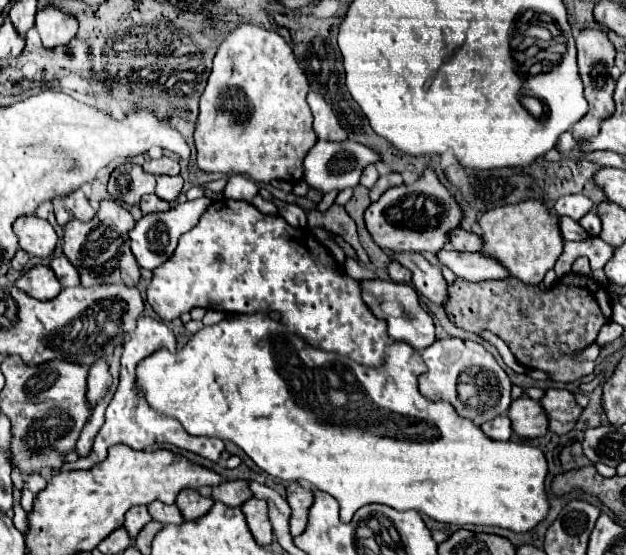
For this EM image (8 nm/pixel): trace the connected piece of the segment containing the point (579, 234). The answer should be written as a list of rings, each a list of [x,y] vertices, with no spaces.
[[[566,216],[560,218],[560,230],[562,230],[564,240],[586,240],[586,238],[590,238],[590,234],[578,222],[574,222]]]

